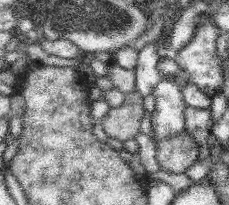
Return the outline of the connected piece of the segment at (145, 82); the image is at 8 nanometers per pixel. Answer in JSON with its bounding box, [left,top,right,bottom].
[134,43,163,98]

